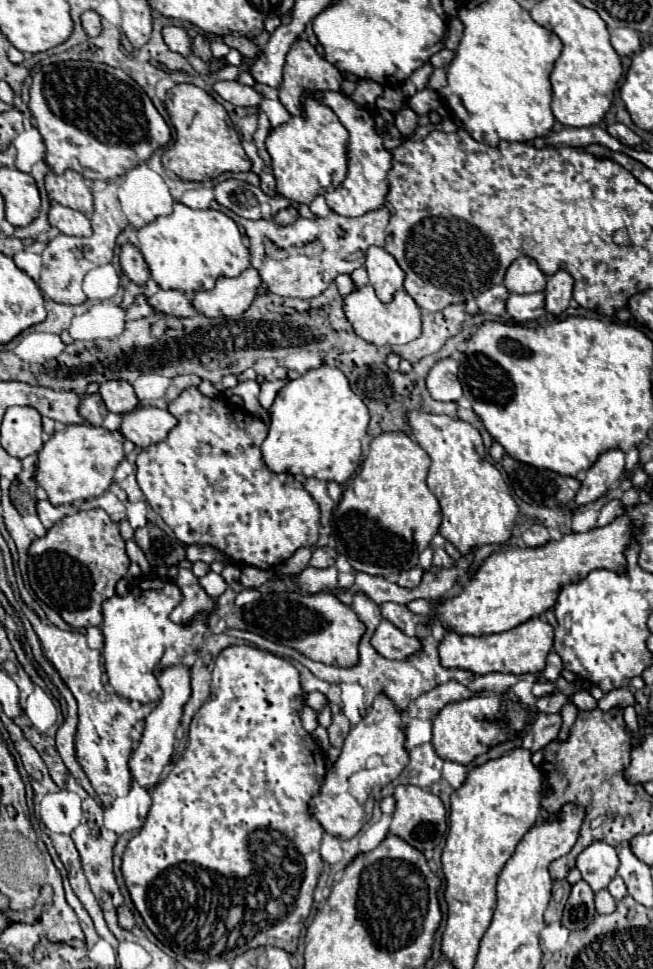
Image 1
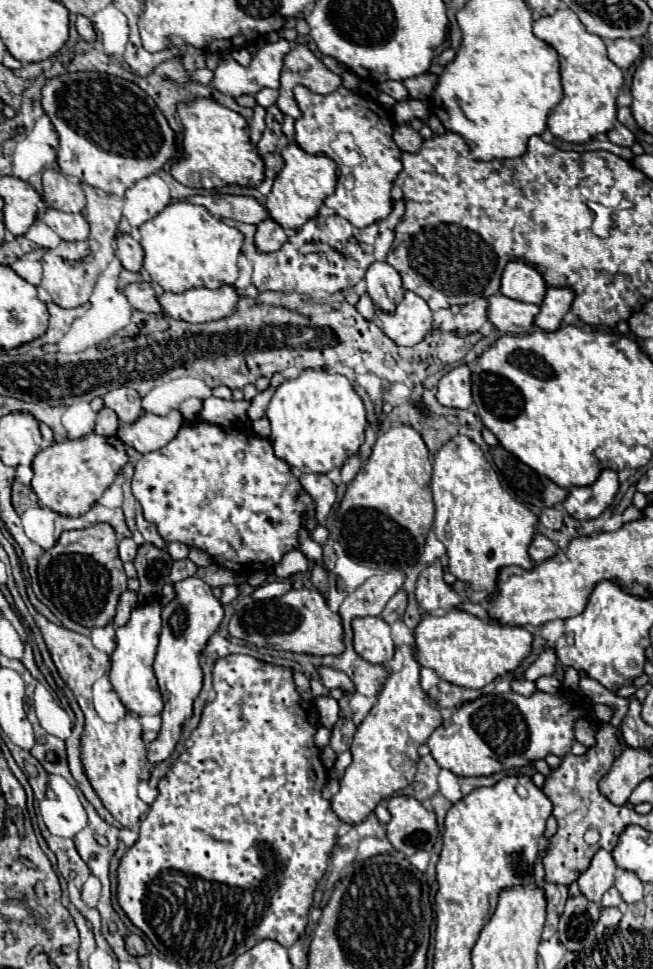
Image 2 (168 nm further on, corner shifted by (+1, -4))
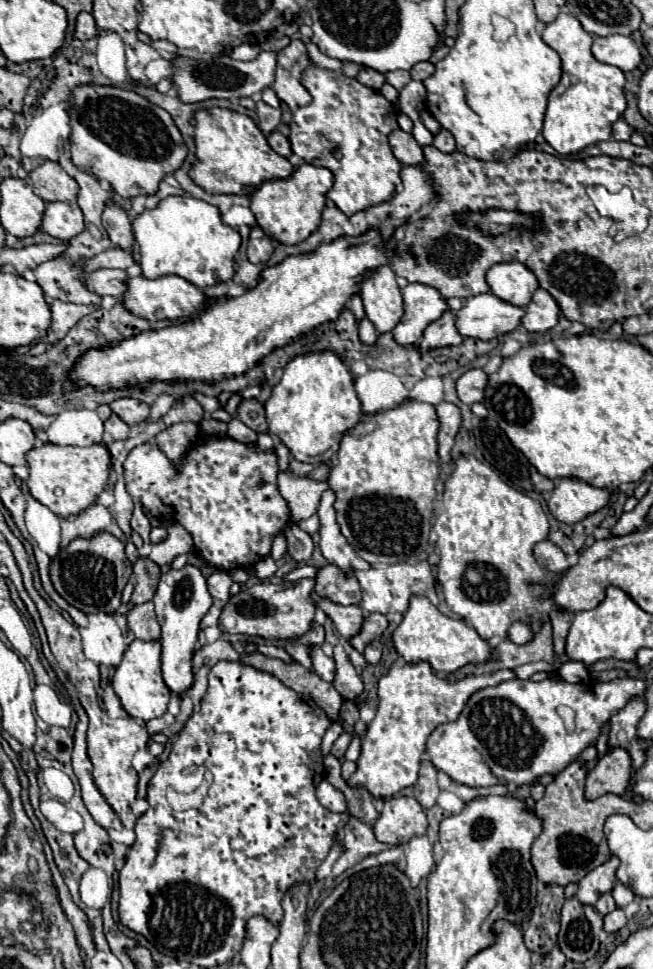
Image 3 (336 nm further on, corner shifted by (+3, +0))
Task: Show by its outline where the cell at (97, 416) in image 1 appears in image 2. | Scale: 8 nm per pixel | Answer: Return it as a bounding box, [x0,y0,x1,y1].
[96,407,118,437]

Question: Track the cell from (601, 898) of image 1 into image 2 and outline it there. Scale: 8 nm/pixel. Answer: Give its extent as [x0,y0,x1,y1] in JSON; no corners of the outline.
[600,907,622,927]

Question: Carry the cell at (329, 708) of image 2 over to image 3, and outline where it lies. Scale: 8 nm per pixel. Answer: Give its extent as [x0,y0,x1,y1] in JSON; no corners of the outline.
[312,645,336,682]

